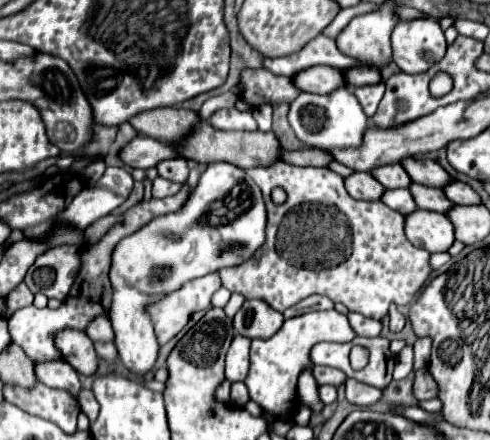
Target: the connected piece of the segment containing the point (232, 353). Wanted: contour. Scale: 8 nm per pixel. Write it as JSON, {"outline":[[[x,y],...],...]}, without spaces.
{"outline":[[[235,335],[229,351],[227,351],[227,367],[225,367],[225,379],[235,383],[235,381],[245,381],[249,373],[249,345],[251,341],[247,337]]]}

